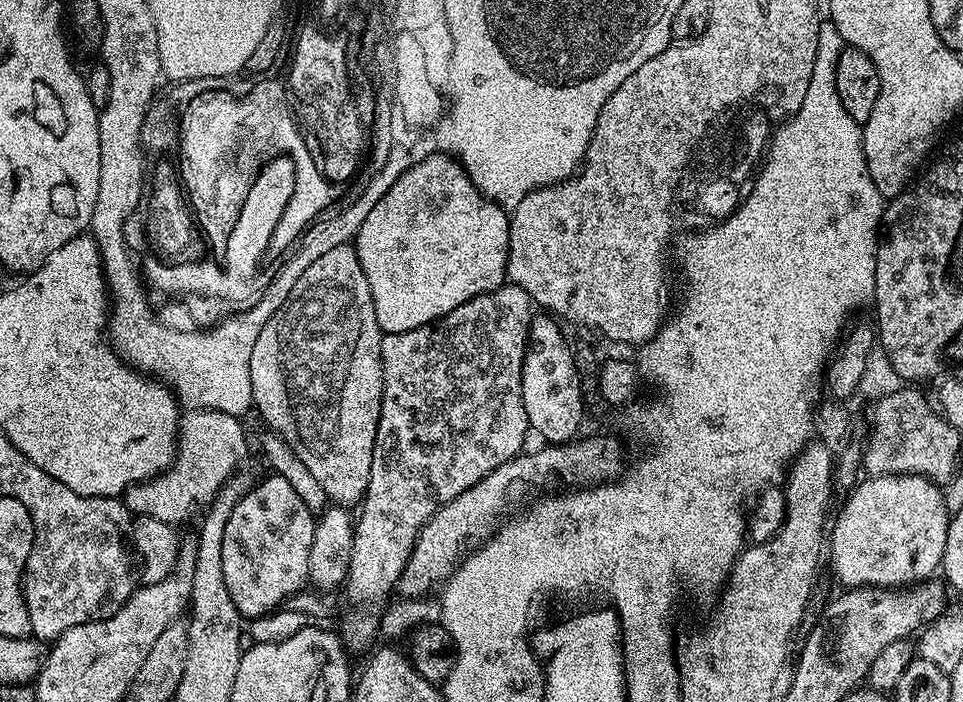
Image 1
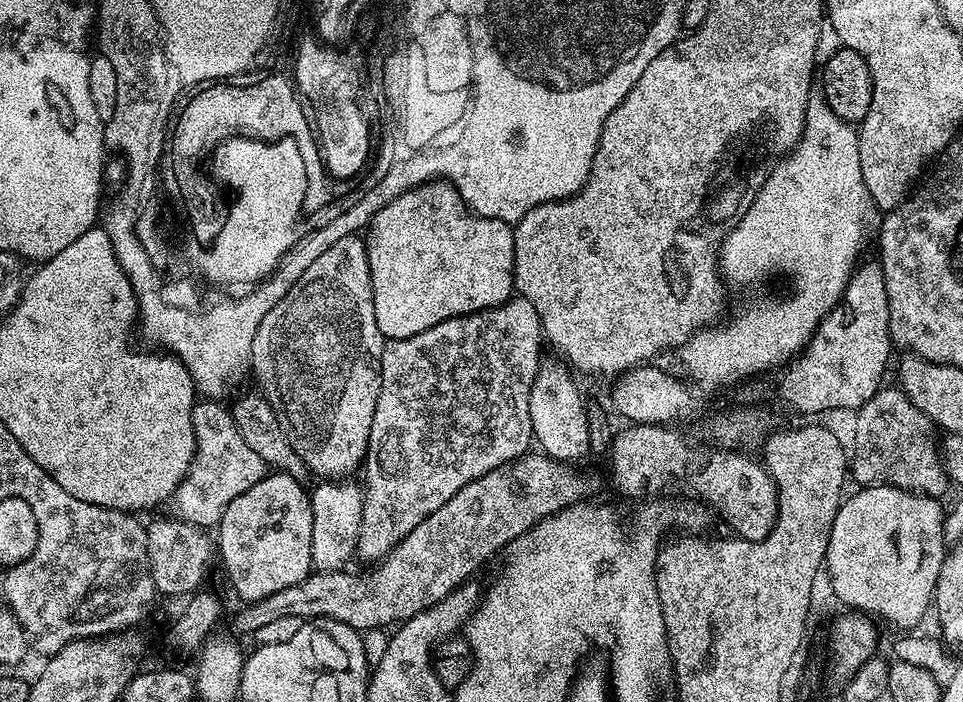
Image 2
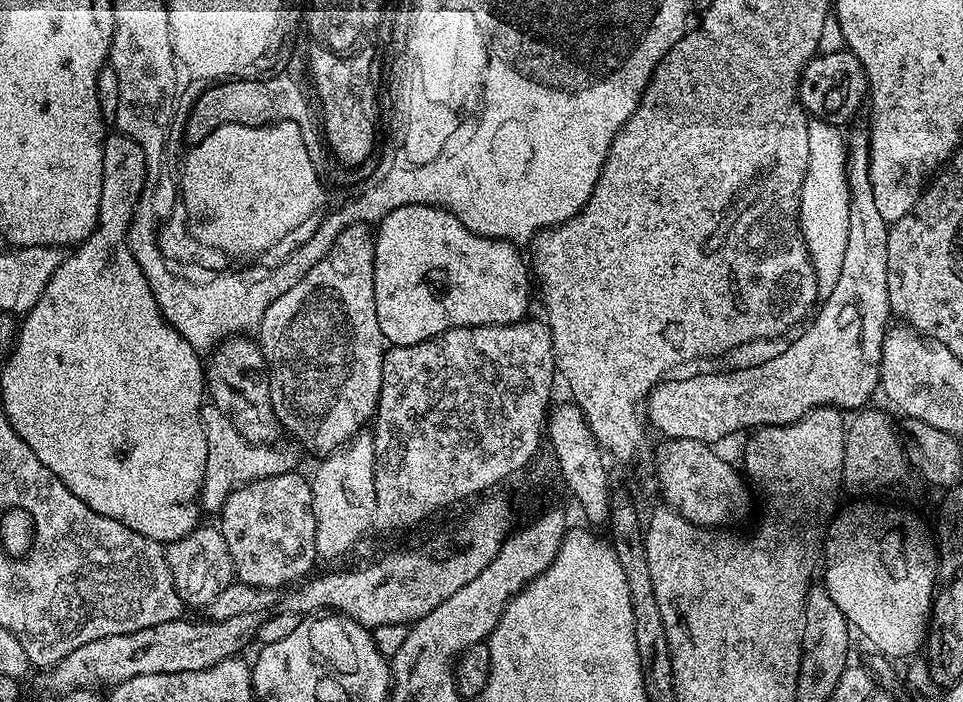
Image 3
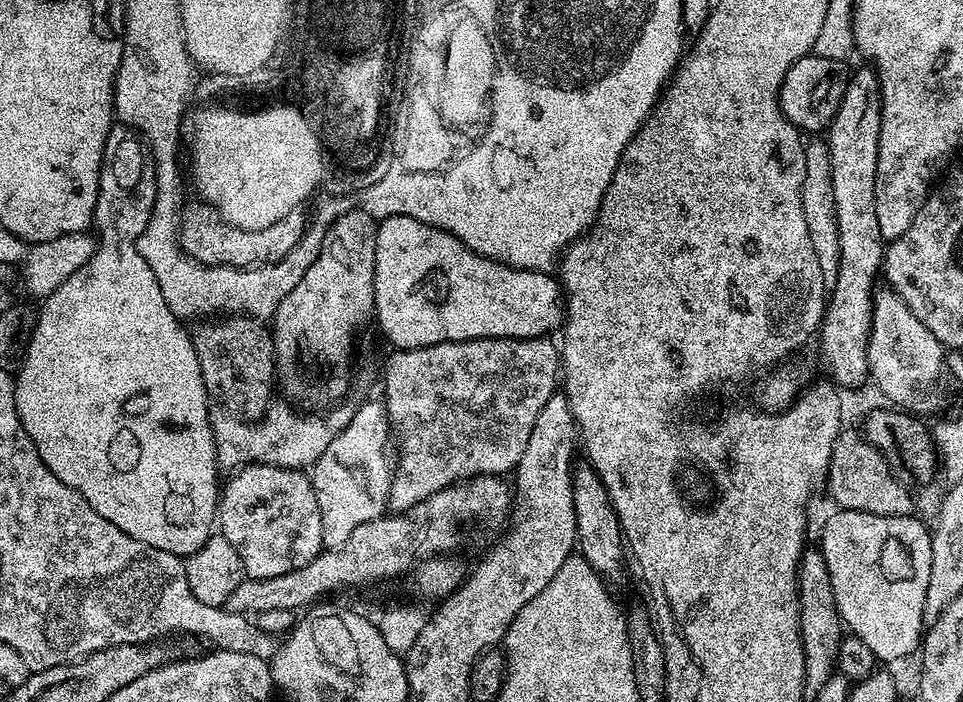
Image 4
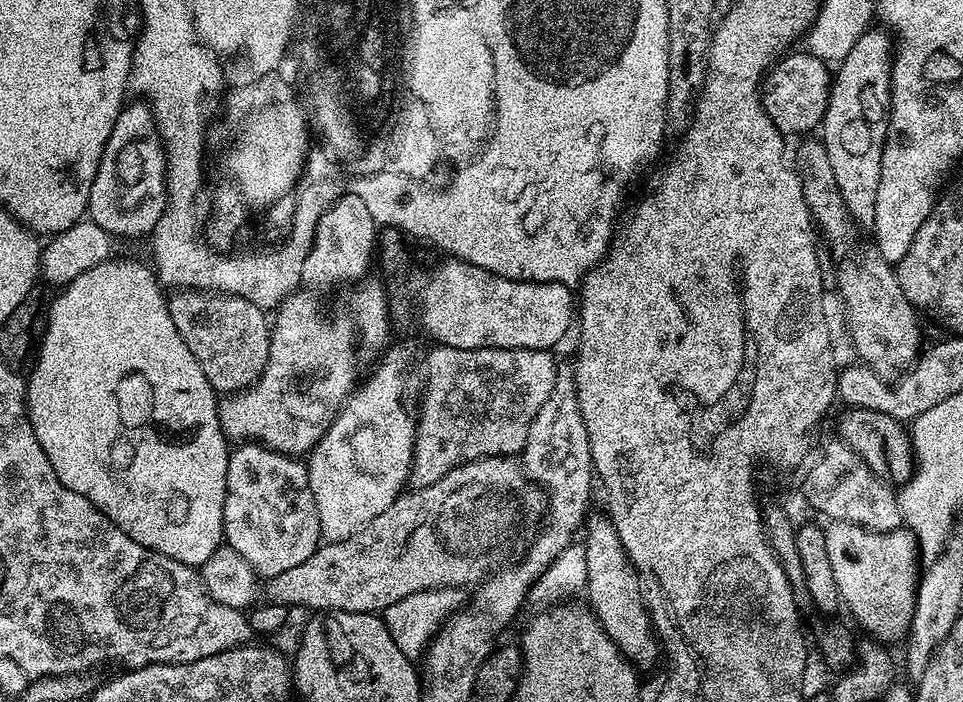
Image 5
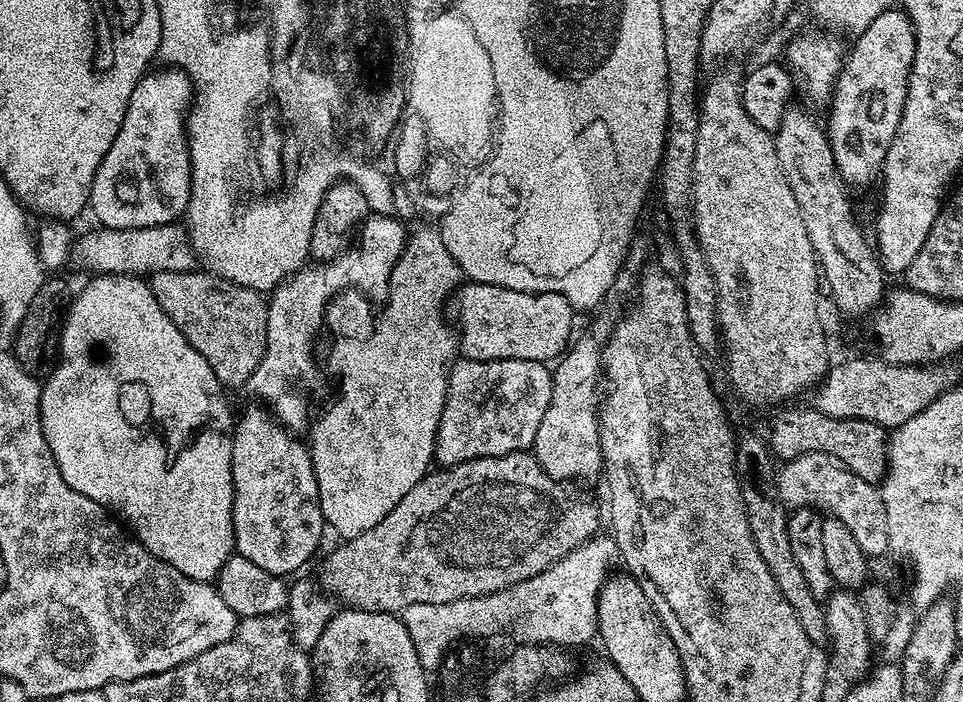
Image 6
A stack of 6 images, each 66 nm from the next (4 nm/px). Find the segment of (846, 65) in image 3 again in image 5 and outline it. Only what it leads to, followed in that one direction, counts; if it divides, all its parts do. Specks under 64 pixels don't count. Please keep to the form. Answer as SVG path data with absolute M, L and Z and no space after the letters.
M807 50L801 52L789 51L781 55L776 63L764 73L762 87L760 89L760 101L766 110L766 114L774 122L779 132L791 134L791 132L808 132L811 128L819 129L824 123L828 96L832 93L833 73L823 64L819 55Z

